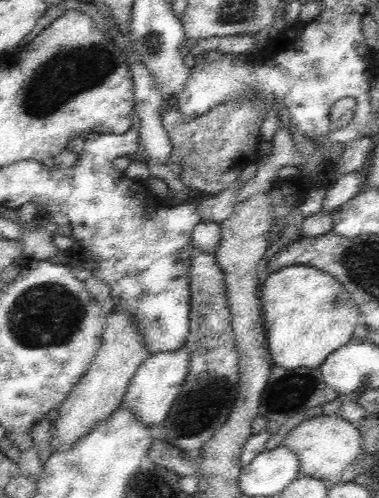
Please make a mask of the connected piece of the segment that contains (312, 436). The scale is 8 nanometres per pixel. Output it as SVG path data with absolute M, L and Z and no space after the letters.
M310 414L309 418L302 420L292 428L282 442L294 451L300 459L300 473L304 477L316 478L323 482L327 479L337 479L362 453L363 446L360 441L358 426L342 418L340 414Z

